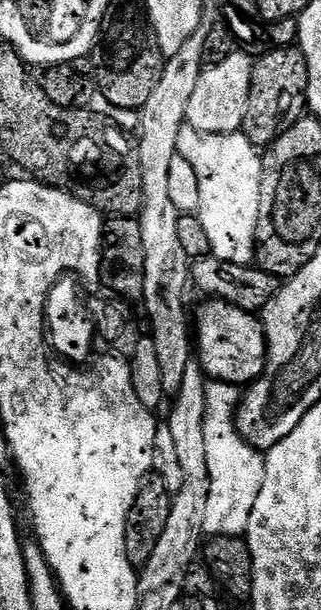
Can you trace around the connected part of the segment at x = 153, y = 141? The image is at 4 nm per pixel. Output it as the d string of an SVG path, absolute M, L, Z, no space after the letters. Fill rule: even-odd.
M203 34L193 35L179 49L179 53L168 56L165 68L159 77L159 85L151 92L147 105L141 108L141 140L136 140L135 146L139 165L143 173L143 201L139 212L139 222L143 229L143 297L141 303L145 307L145 315L149 318L151 337L155 341L155 349L159 353L159 366L163 376L163 389L166 396L176 396L179 385L183 385L183 373L187 373L187 365L194 356L195 339L191 334L191 311L185 308L185 290L191 287L191 260L183 253L183 244L179 241L179 217L182 212L175 209L171 202L168 171L171 157L179 154L179 144L183 139L183 128L186 126L187 105L191 101L191 93L195 93L195 85L199 85L199 77L203 70Z

